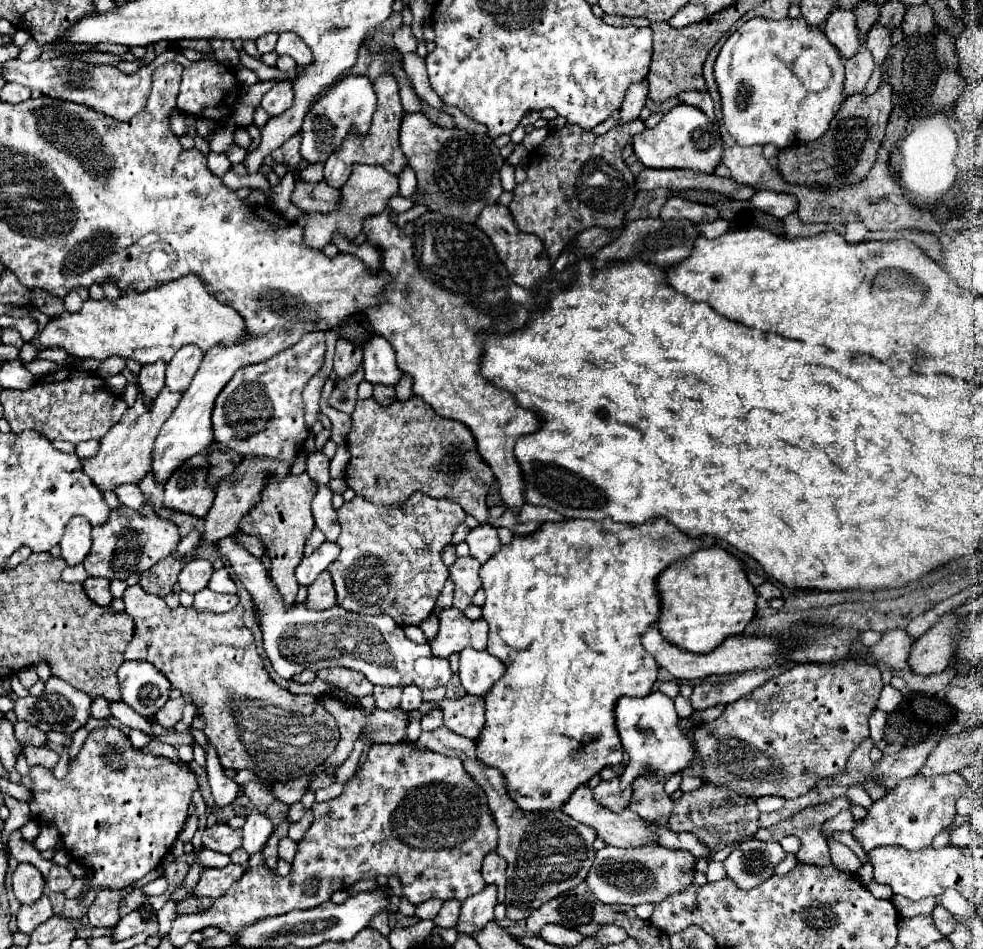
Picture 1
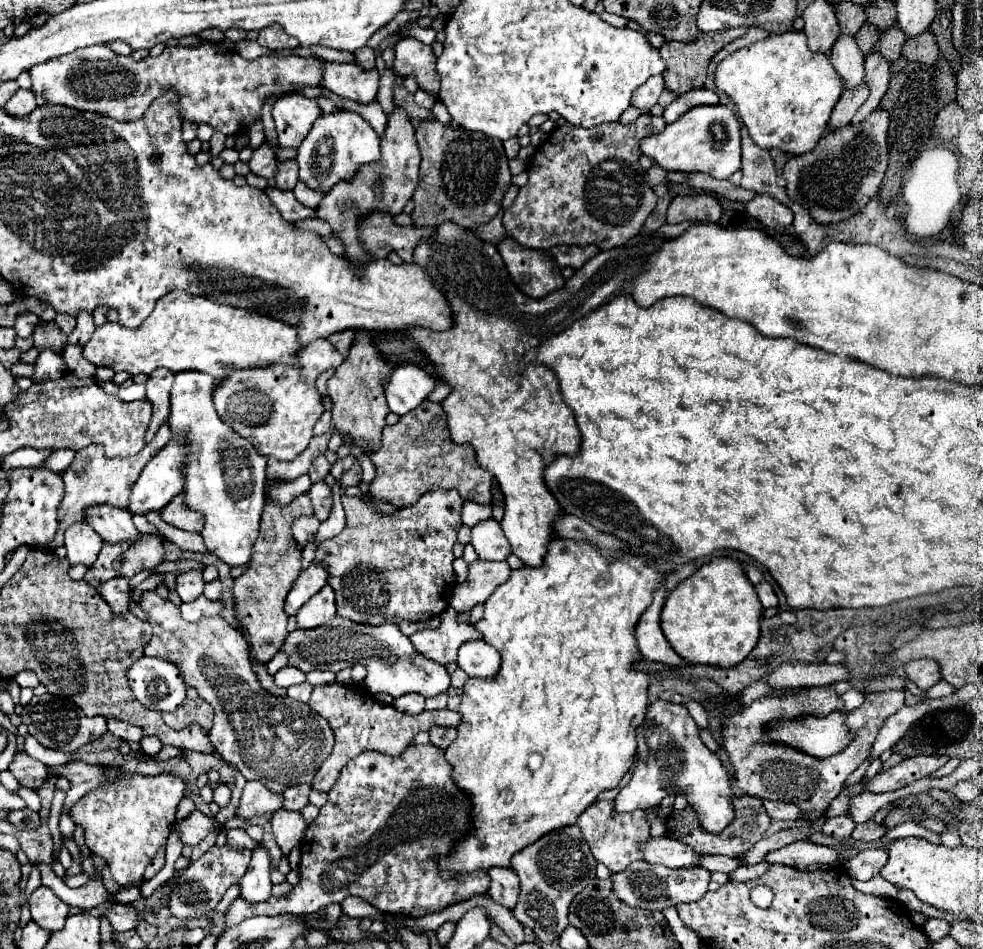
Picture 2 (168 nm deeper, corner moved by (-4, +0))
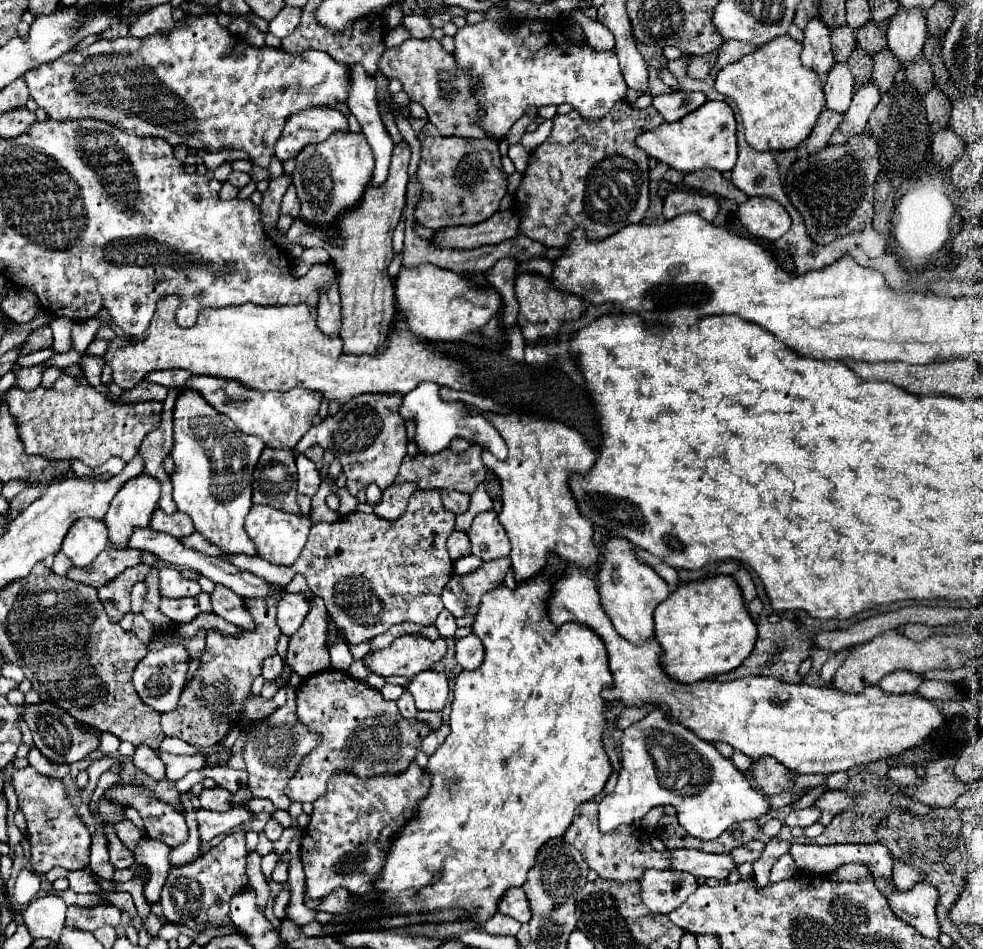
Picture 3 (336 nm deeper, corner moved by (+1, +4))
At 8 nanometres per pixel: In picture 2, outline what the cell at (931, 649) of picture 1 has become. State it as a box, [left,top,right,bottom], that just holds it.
[904,659,942,691]

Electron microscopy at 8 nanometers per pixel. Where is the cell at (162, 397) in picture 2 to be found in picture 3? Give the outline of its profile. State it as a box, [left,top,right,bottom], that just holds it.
[139,389,177,515]

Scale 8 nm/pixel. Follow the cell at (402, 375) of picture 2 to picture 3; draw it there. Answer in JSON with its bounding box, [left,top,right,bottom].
[399,383,507,459]

